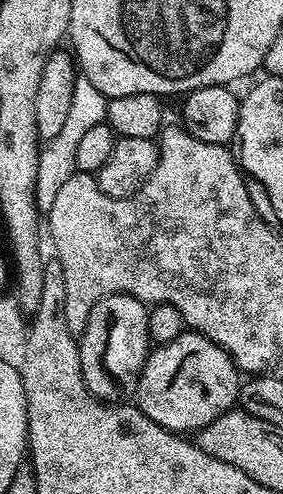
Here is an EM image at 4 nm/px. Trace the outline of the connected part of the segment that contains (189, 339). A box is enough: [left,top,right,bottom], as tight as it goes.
[135,329,242,433]

